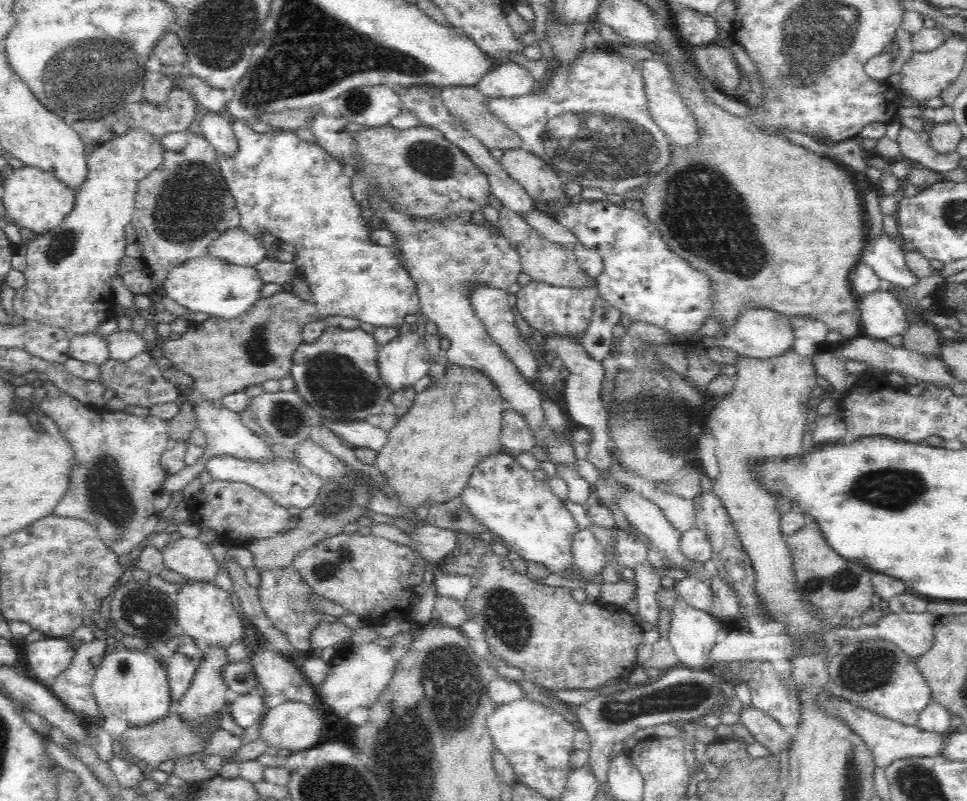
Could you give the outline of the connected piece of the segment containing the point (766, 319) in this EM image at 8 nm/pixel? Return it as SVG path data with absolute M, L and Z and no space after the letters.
M744 308L738 314L733 330L717 344L733 350L738 357L752 359L775 358L785 354L794 345L794 331L787 316L766 308Z

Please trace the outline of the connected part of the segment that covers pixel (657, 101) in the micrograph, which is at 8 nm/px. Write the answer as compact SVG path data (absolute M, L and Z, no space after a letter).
M648 58L639 60L639 66L641 66L646 98L649 102L650 118L660 126L670 143L680 145L684 149L694 146L697 143L698 136L700 136L700 131L698 131L694 115L680 96L670 69L658 59Z

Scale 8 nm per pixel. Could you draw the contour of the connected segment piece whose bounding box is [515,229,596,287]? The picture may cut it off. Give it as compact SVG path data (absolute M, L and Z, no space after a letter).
M534 229L527 234L521 243L515 246L515 249L519 254L523 272L530 276L531 281L559 287L587 287L592 283L596 285L596 282L591 282L591 278L587 278L587 274L580 268L573 248L563 247L542 238L540 233Z

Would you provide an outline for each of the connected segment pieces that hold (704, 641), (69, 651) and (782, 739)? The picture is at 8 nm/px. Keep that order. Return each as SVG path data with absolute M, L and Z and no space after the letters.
M682 597L676 599L676 604L673 607L668 638L674 655L676 655L676 660L680 666L689 669L704 669L705 664L709 662L710 649L718 641L716 634L720 630L721 621L708 611L693 608Z
M45 637L26 644L21 660L26 665L28 677L50 687L54 684L54 678L72 664L75 650L76 644L72 639Z
M744 707L739 714L743 725L753 734L756 742L763 744L772 756L781 750L789 750L792 736L782 729L774 718L762 713L756 707Z

